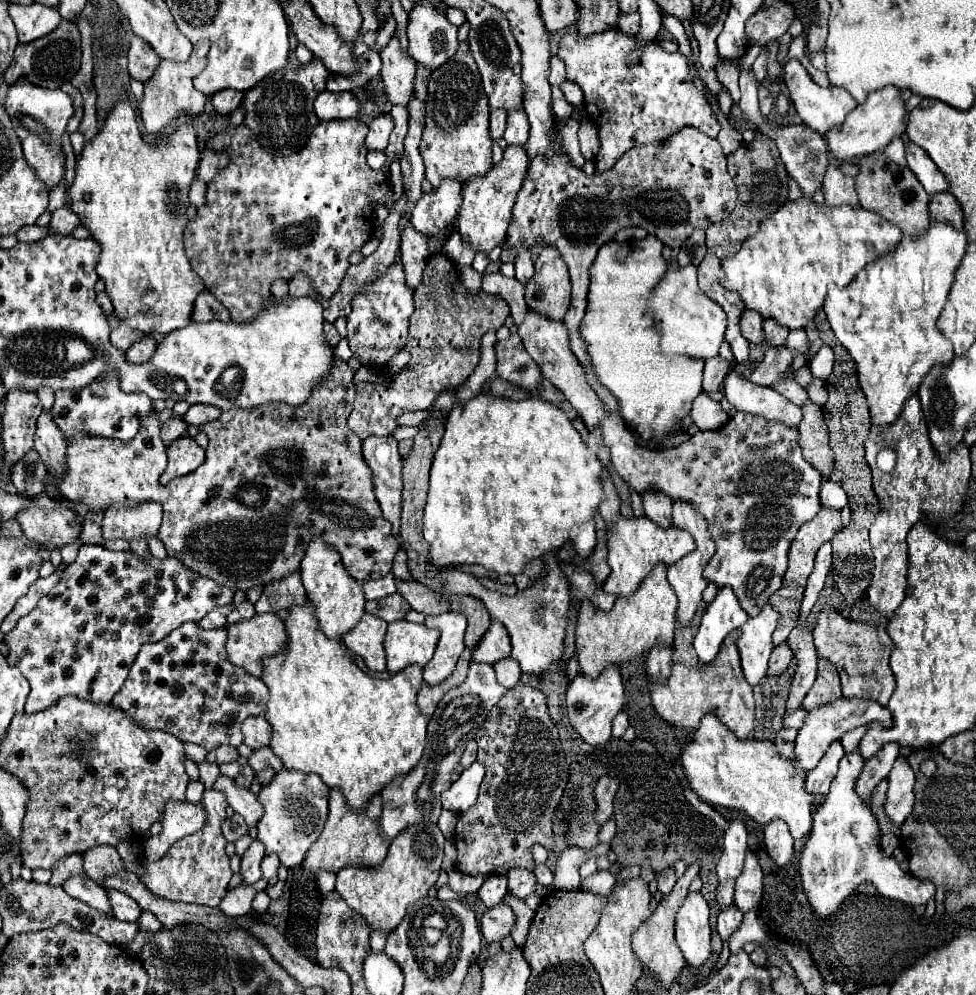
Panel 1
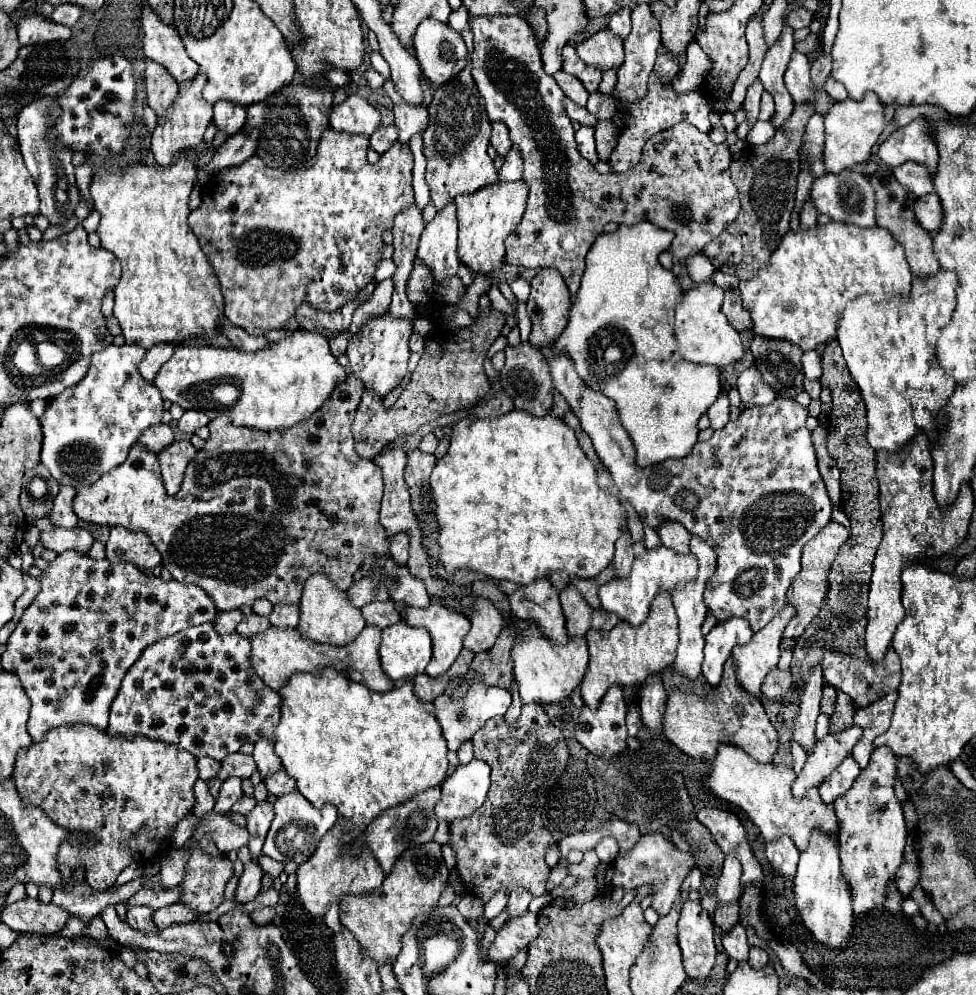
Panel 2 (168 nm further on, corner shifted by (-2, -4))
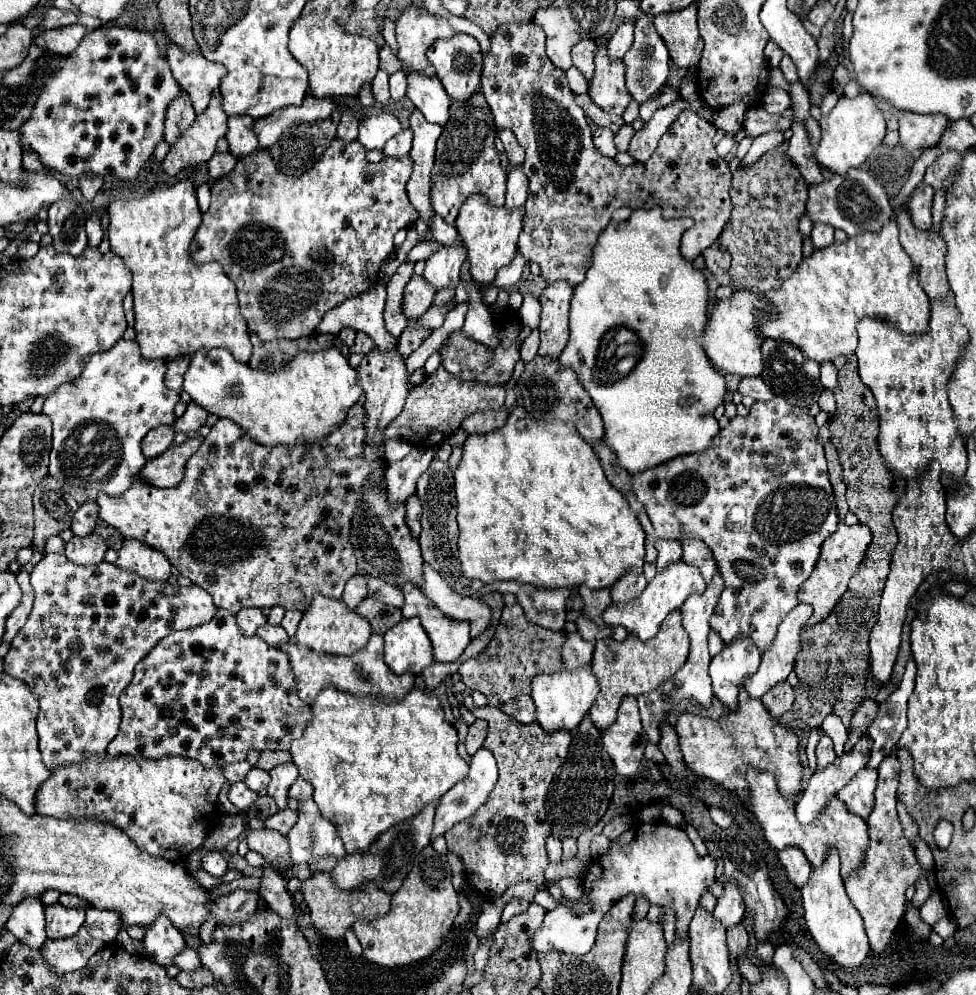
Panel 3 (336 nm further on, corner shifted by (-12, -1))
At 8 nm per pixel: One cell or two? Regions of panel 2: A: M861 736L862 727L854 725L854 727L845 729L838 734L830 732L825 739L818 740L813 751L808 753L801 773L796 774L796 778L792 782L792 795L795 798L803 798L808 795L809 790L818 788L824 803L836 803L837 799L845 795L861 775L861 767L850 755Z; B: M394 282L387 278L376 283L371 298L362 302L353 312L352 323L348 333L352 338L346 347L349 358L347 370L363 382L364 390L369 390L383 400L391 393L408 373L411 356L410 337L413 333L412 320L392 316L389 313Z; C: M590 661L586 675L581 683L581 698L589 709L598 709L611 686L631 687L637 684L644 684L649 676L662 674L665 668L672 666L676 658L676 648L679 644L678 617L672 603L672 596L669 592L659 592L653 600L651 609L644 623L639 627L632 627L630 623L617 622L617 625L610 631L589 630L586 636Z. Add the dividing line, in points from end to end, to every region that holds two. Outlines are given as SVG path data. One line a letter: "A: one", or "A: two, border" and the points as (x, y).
A: two, border (849, 753), (833, 770), (818, 787)
B: two, border (388, 313), (375, 315), (368, 319), (361, 326), (360, 330), (352, 335)
C: one

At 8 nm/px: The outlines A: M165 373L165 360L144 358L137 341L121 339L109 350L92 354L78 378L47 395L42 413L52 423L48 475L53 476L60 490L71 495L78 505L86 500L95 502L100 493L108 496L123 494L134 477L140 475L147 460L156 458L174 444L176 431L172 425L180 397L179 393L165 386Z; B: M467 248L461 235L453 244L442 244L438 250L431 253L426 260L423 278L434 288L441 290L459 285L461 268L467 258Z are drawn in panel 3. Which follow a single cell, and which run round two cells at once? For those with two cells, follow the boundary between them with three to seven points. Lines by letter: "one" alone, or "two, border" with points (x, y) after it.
A: two, border (171, 425), (160, 424), (155, 426), (142, 438), (141, 450), (147, 459)
B: one

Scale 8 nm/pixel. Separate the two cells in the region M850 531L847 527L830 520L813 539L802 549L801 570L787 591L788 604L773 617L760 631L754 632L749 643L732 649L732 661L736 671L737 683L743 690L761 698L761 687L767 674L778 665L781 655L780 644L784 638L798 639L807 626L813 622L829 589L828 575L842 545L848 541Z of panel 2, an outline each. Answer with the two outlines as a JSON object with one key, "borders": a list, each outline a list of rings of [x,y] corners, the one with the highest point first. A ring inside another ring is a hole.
{"borders":[[[[830,520],[830,522],[803,547],[801,570],[799,570],[797,577],[789,586],[786,594],[788,604],[795,607],[796,614],[794,614],[793,619],[791,619],[787,628],[785,628],[783,633],[784,638],[800,638],[801,634],[804,633],[803,631],[807,629],[807,626],[813,622],[813,618],[818,615],[829,589],[828,575],[831,566],[833,562],[835,562],[835,558],[842,545],[848,541],[849,536],[850,531],[847,527]]],[[[787,604],[765,627],[762,627],[760,631],[754,632],[749,643],[743,646],[736,646],[732,649],[732,661],[736,671],[737,683],[747,693],[761,698],[762,683],[765,681],[767,674],[778,665],[779,656],[782,652],[780,650],[780,644],[784,639],[783,633],[788,623],[793,619],[794,614],[796,614],[795,607]]]]}

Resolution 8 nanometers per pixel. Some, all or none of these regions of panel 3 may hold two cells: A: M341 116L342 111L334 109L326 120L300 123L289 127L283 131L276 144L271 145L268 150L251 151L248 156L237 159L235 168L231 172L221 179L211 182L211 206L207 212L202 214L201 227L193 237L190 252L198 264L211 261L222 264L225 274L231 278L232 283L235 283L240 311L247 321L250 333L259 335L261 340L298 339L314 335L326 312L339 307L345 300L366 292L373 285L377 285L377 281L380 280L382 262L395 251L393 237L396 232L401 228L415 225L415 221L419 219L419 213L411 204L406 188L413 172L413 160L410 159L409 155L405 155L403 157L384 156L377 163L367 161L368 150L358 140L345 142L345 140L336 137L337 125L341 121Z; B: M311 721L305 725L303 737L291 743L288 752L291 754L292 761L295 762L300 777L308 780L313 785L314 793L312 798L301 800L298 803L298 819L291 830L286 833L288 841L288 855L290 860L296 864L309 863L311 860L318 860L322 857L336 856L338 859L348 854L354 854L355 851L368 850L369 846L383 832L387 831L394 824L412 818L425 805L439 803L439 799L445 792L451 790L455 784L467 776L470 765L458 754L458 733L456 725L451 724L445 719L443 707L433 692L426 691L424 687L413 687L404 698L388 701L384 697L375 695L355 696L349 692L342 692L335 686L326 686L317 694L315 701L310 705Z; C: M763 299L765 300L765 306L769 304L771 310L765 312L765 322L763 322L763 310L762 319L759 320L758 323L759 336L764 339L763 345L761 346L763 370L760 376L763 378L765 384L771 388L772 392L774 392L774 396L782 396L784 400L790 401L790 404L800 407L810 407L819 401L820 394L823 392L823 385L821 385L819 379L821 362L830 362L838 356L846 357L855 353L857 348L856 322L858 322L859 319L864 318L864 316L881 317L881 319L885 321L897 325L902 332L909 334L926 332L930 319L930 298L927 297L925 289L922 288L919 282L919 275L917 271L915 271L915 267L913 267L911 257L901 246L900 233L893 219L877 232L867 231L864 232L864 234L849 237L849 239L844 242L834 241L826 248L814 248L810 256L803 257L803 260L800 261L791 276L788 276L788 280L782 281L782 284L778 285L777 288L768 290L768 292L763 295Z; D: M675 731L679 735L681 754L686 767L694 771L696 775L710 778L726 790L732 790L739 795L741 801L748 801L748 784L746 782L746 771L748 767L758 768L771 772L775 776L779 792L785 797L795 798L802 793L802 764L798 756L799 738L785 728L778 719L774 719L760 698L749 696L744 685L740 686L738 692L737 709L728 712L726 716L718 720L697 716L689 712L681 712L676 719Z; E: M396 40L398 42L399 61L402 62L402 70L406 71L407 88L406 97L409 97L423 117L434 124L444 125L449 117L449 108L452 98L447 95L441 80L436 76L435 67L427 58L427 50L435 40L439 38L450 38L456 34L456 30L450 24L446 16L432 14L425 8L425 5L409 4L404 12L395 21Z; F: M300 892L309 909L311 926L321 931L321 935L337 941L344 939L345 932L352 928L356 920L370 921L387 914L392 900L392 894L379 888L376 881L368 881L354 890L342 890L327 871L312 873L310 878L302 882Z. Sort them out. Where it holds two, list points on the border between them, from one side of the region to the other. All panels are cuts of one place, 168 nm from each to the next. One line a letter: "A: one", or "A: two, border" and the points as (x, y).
A: two, border (335, 136), (314, 165), (299, 176), (281, 171), (274, 164), (268, 150)
B: two, border (312, 798), (320, 813), (336, 825), (346, 854)
C: two, border (764, 339), (770, 337), (772, 339), (792, 342), (807, 357), (819, 363)
D: one
E: two, border (406, 72), (414, 70), (435, 76)
F: one

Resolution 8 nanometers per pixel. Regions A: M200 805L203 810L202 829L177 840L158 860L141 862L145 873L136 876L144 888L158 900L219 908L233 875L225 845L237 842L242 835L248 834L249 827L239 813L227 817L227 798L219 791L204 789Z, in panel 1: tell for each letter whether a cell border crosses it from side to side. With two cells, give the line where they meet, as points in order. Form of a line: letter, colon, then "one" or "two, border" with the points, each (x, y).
A: two, border (228, 818), (221, 825), (223, 837), (228, 841)

